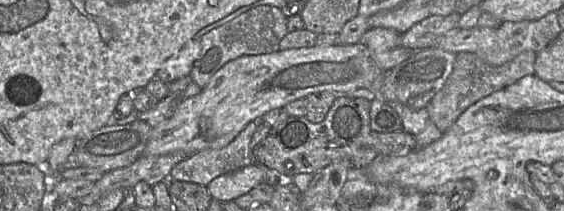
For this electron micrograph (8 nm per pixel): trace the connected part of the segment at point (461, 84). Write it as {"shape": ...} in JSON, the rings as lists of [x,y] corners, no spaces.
{"shape":[[[524,51],[511,61],[499,66],[486,63],[472,52],[460,52],[456,55],[453,70],[443,87],[428,102],[426,109],[431,121],[445,133],[457,118],[471,105],[493,92],[504,89],[527,75],[534,74],[537,53]]]}

